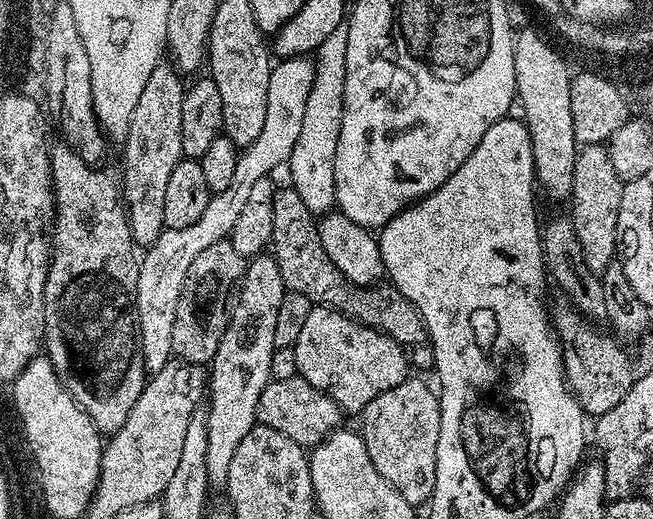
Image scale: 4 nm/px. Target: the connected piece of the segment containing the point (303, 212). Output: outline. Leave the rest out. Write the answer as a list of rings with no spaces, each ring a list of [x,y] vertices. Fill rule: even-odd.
[[[277,187],[273,191],[270,237],[270,255],[276,259],[285,289],[302,294],[311,300],[313,305],[333,308],[344,316],[360,321],[367,328],[376,328],[380,332],[385,332],[400,344],[423,345],[426,333],[416,307],[397,288],[392,287],[391,283],[384,282],[379,286],[349,284],[348,279],[338,270],[338,266],[334,266],[330,258],[326,258],[326,250],[322,250],[322,242],[318,238],[314,214],[304,205],[295,187],[287,187]]]

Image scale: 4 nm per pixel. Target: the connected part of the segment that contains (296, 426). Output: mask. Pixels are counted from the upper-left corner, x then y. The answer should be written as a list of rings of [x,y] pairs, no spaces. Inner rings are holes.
[[[298,374],[285,380],[268,381],[258,398],[256,407],[257,421],[274,430],[278,434],[286,434],[286,438],[294,438],[294,442],[305,446],[315,446],[326,439],[331,432],[341,427],[342,410],[325,392],[319,392],[310,382],[306,382]]]

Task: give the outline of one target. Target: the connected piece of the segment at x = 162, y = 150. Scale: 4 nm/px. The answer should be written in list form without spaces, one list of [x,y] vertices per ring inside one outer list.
[[[171,63],[157,64],[156,69],[150,74],[150,82],[146,82],[146,87],[143,88],[142,94],[138,98],[138,106],[134,106],[134,114],[130,118],[128,133],[122,141],[122,147],[124,147],[122,200],[126,205],[128,229],[132,232],[132,242],[136,246],[153,244],[165,229],[162,202],[166,196],[166,182],[170,182],[170,174],[174,171],[174,166],[178,166],[178,162],[184,156],[182,150],[182,102],[184,101],[186,84],[185,81],[180,80],[183,80],[181,73],[177,72]]]

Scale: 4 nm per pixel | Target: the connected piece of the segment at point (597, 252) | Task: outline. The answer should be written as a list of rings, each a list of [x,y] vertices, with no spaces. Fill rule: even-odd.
[[[603,143],[586,144],[577,151],[574,174],[570,181],[570,215],[574,234],[578,234],[578,242],[590,272],[603,274],[617,255],[620,195],[623,189],[622,178],[614,170],[608,149]]]

